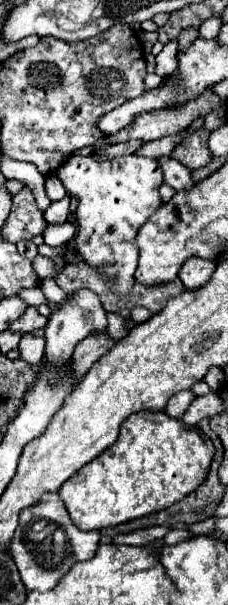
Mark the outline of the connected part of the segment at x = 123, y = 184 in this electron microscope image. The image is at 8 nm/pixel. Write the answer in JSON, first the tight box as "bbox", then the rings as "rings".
{"bbox":[56,154,164,296],"rings":[[[136,154],[120,156],[114,160],[96,160],[94,156],[70,156],[68,162],[58,168],[56,176],[62,180],[66,192],[70,196],[78,196],[80,204],[74,212],[74,218],[78,222],[78,232],[74,238],[76,254],[84,258],[86,264],[102,270],[108,278],[116,282],[114,292],[118,296],[130,294],[134,286],[134,272],[138,266],[138,246],[136,246],[136,234],[142,228],[142,224],[156,212],[156,208],[162,206],[160,198],[160,186],[164,182],[162,170],[158,170],[158,162],[154,158],[144,158]]]}

